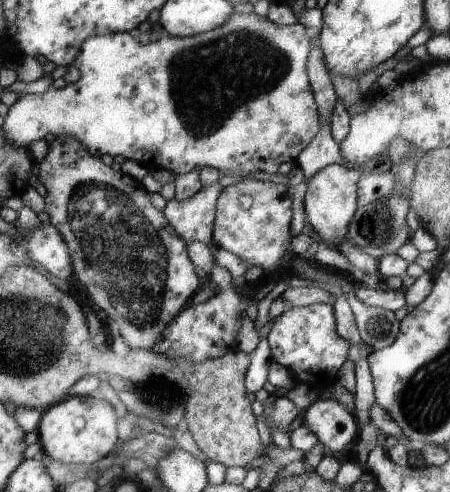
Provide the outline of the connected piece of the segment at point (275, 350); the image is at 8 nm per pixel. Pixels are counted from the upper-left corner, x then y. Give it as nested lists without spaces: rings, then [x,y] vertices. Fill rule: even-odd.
[[[332,304],[290,307],[272,320],[274,324],[267,334],[271,358],[288,369],[294,384],[308,384],[321,393],[334,385],[338,371],[350,358],[352,344],[339,333]]]

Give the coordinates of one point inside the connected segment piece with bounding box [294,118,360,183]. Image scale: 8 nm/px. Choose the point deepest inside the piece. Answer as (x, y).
(322, 150)

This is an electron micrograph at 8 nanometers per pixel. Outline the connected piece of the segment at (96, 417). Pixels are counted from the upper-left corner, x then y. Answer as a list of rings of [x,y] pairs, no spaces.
[[[70,395],[60,404],[44,411],[39,426],[45,452],[56,460],[74,464],[92,464],[116,451],[120,440],[120,418],[116,408],[106,400],[92,396]]]

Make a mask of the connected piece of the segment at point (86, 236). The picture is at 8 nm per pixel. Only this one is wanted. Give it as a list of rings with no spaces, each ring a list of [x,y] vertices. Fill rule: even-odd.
[[[60,135],[49,147],[48,156],[39,165],[40,174],[38,180],[48,189],[49,195],[46,198],[46,211],[52,218],[52,224],[56,225],[67,238],[71,256],[74,257],[75,274],[79,284],[88,293],[88,296],[106,311],[109,316],[119,320],[120,328],[122,328],[120,332],[126,338],[124,346],[140,350],[150,350],[150,348],[159,347],[166,326],[182,312],[184,306],[190,302],[190,298],[194,297],[194,292],[198,290],[198,284],[200,284],[198,276],[196,276],[196,270],[194,270],[194,263],[188,254],[187,241],[175,231],[175,228],[172,228],[165,214],[152,205],[150,200],[151,193],[144,188],[141,181],[134,178],[134,176],[130,176],[130,174],[123,174],[114,170],[112,165],[108,166],[101,157],[90,152],[90,149],[77,136]]]

